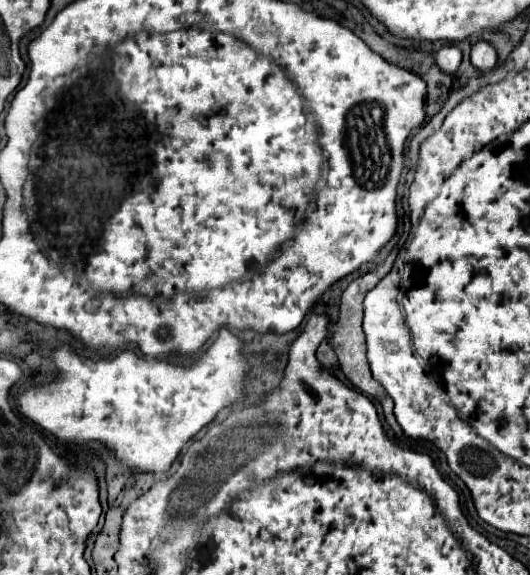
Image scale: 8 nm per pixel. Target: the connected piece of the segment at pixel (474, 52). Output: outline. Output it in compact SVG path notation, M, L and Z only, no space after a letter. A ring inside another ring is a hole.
M485 41L475 43L473 49L471 49L471 65L481 73L487 73L487 71L495 69L495 65L497 65L495 49Z

